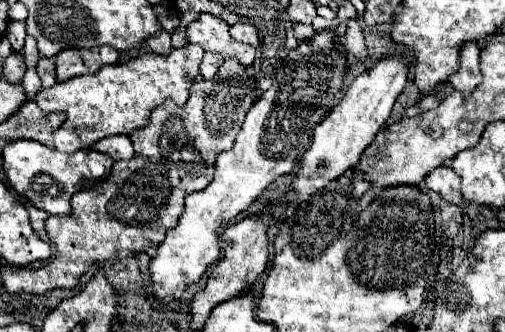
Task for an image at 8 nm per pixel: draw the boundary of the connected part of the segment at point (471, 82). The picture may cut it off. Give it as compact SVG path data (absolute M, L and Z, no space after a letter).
M464 42L460 50L460 66L450 76L448 84L462 96L470 96L474 88L482 82L480 74L480 46L478 42Z

